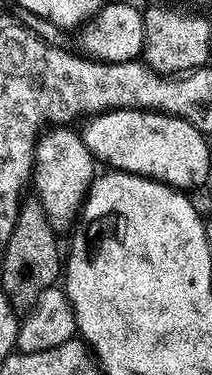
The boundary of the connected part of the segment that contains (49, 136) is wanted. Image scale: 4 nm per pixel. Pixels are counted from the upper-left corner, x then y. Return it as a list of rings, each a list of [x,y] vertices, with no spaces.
[[[67,125],[52,126],[47,129],[51,131],[44,130],[35,141],[34,192],[55,225],[72,222],[86,198],[92,179],[97,174],[95,156],[85,145],[82,134],[78,130],[70,131],[71,129]]]

